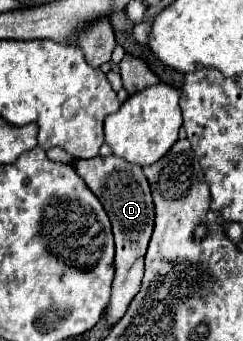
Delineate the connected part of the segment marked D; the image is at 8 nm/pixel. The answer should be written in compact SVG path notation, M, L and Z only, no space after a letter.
M110 155L106 159L102 159L102 157L76 159L72 163L72 167L76 167L78 175L82 175L86 185L100 199L100 203L104 205L104 209L112 221L112 233L114 233L114 241L116 241L116 257L114 257L116 277L112 283L112 297L110 297L110 303L106 309L106 317L110 323L116 323L126 313L126 307L138 293L138 287L142 281L144 255L146 255L146 247L150 241L150 231L154 227L154 205L152 205L150 187L142 173L142 167L134 167L132 163L114 159L114 155Z

